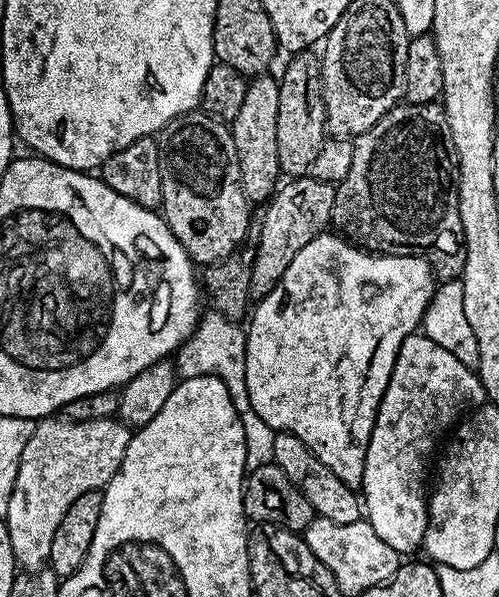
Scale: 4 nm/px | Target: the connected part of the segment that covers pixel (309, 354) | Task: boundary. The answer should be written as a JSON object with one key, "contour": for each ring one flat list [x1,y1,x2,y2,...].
{"contour":[[319,234,307,245,303,245,303,249,299,249,299,253,295,256,295,261,291,261,291,265,287,265,287,273,283,273,283,277,279,277,279,285,275,285,275,289,271,289,271,293,267,293,267,297,260,299,252,308,247,319,245,337,247,393,255,413,259,413,259,417,263,417,263,421,267,421,267,425,271,425,273,431,278,433,286,431,299,437,299,441,303,441,306,449,315,457,319,457,319,461,323,461,323,465,327,465,327,469,331,469,331,473,335,473,335,477,339,477,339,481,343,485,357,489,360,488,363,481,363,465,367,461,367,445,371,441,371,429,375,425,375,417,383,393,387,389,387,381,391,381,399,345,403,345,405,338,414,334,422,326,425,307,431,301,435,290,435,276,427,265,427,261,423,261,419,257,370,253,346,241,340,234,329,234]]}

